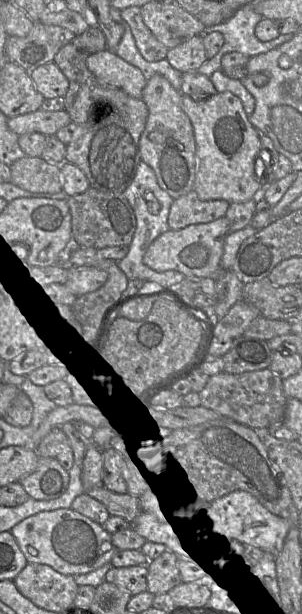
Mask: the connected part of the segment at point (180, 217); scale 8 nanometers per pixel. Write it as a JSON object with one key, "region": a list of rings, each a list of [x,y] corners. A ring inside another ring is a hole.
{"region":[[[195,190],[174,199],[168,216],[171,230],[189,225],[213,222],[226,216],[230,203],[226,200],[201,200]]]}

